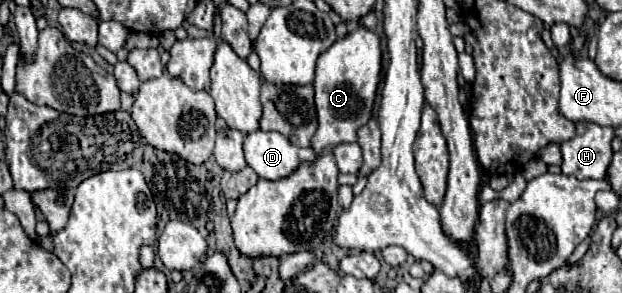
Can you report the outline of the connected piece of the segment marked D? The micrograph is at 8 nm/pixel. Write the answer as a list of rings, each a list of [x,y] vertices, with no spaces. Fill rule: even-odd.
[[[250,133],[244,139],[246,163],[258,173],[260,179],[278,181],[298,169],[300,163],[316,161],[314,149],[302,149],[292,145],[284,135],[278,133]]]

